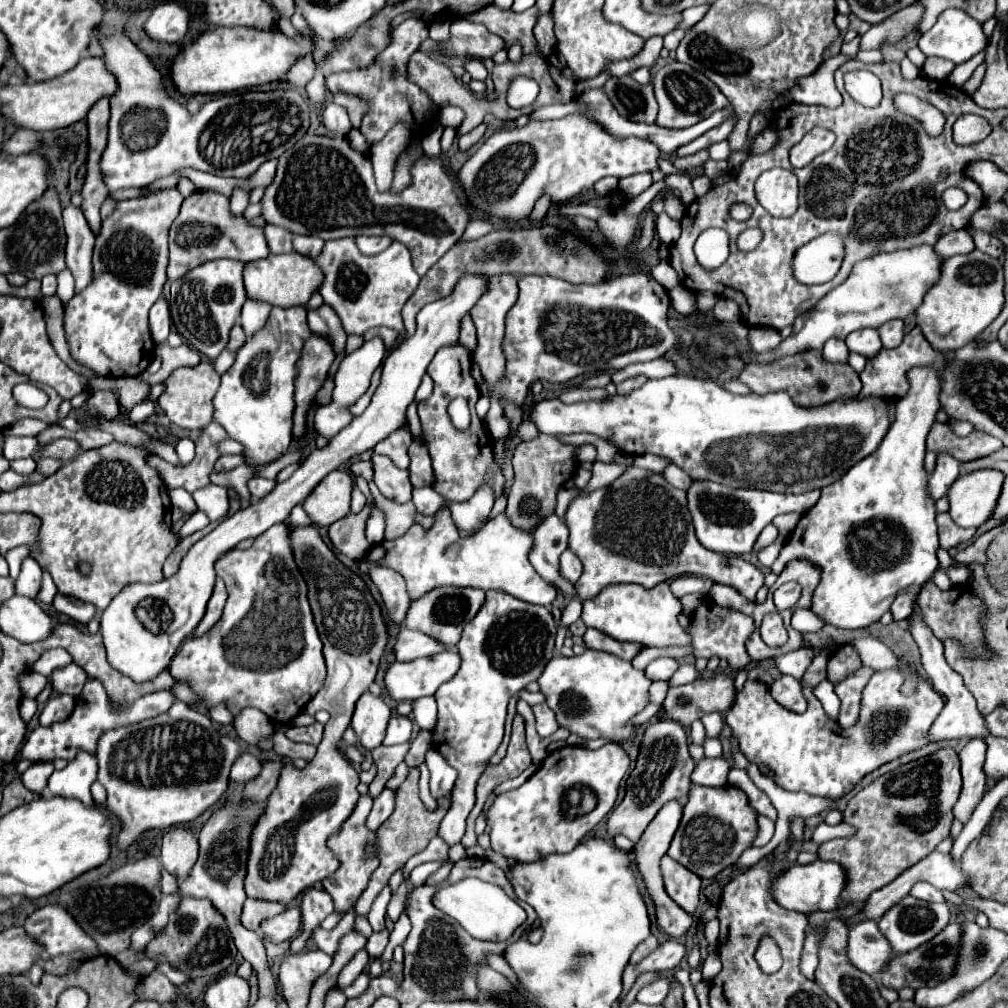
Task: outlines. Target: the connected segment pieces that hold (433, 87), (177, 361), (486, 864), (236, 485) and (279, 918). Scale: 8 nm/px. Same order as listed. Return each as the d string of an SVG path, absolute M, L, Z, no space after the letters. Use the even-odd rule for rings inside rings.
M424 51L412 53L410 63L408 63L408 77L428 93L428 97L432 99L432 103L434 103L438 109L440 109L440 107L446 107L446 105L456 105L456 107L460 107L460 109L466 113L464 122L457 129L458 136L464 135L468 133L468 131L472 131L476 125L482 123L482 119L484 119L484 115L486 115L484 101L478 99L478 97L476 97L476 99L470 99L472 95L470 95L468 87L466 87L464 83L460 83L460 81L454 81L452 71L450 71L446 65L434 61L434 59L432 59L430 55L426 55Z
M182 343L178 349L172 349L168 345L156 345L156 355L162 357L162 367L154 374L143 372L137 376L139 380L148 385L164 383L176 367L188 367L188 365L198 365L200 363L200 353L186 343Z
M462 859L458 863L454 863L454 869L452 869L452 875L446 883L454 883L458 879L464 879L464 877L478 877L482 881L488 881L488 883L494 883L498 887L502 887L510 897L514 897L514 891L512 891L512 885L508 883L506 875L502 869L498 869L492 861L488 859Z
M244 465L236 467L236 469L232 469L232 471L226 471L226 473L216 473L216 471L214 471L214 473L212 473L212 483L222 485L222 487L226 487L226 489L234 489L240 497L250 499L250 493L248 493L246 483L248 483L248 479L250 479L254 473L256 473L256 471L252 471L252 469L244 467Z
M294 903L290 907L284 909L284 913L272 917L270 921L264 921L260 927L262 933L266 933L272 941L288 941L294 935L298 935L302 931L302 911L300 907Z

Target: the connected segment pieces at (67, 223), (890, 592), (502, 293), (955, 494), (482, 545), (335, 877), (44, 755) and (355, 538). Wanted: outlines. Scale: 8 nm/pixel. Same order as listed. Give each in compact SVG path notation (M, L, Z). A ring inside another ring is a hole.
M68 205L64 209L64 229L66 229L66 265L74 275L76 293L82 293L86 285L92 283L92 247L94 235L82 215L80 207Z
M922 367L912 369L908 373L908 379L910 391L906 397L898 399L896 421L892 423L888 437L884 437L884 441L880 443L880 449L876 449L876 453L870 453L870 457L864 457L864 461L852 465L838 481L822 489L818 503L802 515L798 527L772 565L772 571L780 573L788 561L792 561L794 557L804 557L822 567L822 579L812 599L812 611L834 627L870 627L872 623L880 621L886 611L890 611L892 601L900 593L912 593L914 597L918 597L924 583L932 581L934 573L938 571L938 535L934 521L936 511L934 501L926 491L928 475L924 471L924 443L936 419L936 411L940 409L940 377L934 369Z
M512 273L494 275L488 279L488 293L484 293L484 297L480 297L480 301L470 311L470 317L474 321L476 335L478 335L478 345L472 353L472 361L480 365L480 371L486 377L490 389L494 387L496 381L500 381L504 373L504 355L500 349L500 343L504 337L504 317L508 309L516 303L516 299L518 299L518 277Z
M994 469L960 475L948 489L952 521L958 527L980 527L992 515L1002 481L1004 473Z
M440 509L434 513L434 525L432 529L424 529L422 525L412 525L402 537L394 539L394 541L386 541L384 543L384 557L380 561L366 557L366 561L360 561L360 575L368 577L370 575L370 565L386 565L398 573L404 575L406 585L408 585L408 595L412 601L420 599L424 593L430 593L432 589L438 587L474 587L474 589L482 589L482 591L490 591L490 589L500 589L512 597L518 597L522 601L534 603L534 605L544 605L548 607L554 599L556 599L556 589L554 585L550 585L548 581L544 581L530 565L528 561L528 553L532 549L532 537L528 533L524 533L522 529L516 529L510 521L510 517L506 513L500 513L496 517L492 517L480 531L478 537L470 537L464 539L460 537L458 529L454 527L454 523L450 521L450 513L448 509Z
M362 795L360 801L356 803L356 809L352 811L352 817L348 817L348 821L344 821L344 825L340 827L340 833L334 833L332 837L328 837L328 847L332 849L332 853L336 853L336 859L340 861L340 867L332 873L332 877L326 877L322 881L322 887L330 893L336 913L346 913L346 911L352 909L352 905L356 903L360 893L366 889L372 873L378 867L376 857L370 857L370 859L364 857L368 841L374 839L374 833L364 825L370 809L372 809L372 797Z
M88 679L88 683L84 685L80 697L78 697L74 713L66 721L62 721L62 723L54 723L50 727L36 727L30 733L30 737L24 741L24 745L20 749L20 757L28 759L28 761L56 759L56 757L62 757L62 759L70 761L76 755L76 749L86 749L86 751L94 753L96 741L98 741L100 733L104 733L108 729L114 729L114 727L120 727L120 725L138 723L142 719L150 719L150 717L156 717L160 713L166 713L172 707L174 701L176 701L176 697L174 697L172 691L156 691L152 695L144 695L144 697L132 701L130 705L126 705L122 709L116 709L108 701L108 693L100 685L100 681Z
M364 507L358 515L350 513L328 527L328 535L336 551L344 553L350 559L362 559L368 553L368 541L364 537L368 513L370 509Z

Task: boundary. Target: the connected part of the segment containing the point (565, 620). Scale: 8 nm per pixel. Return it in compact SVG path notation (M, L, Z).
M570 599L570 603L564 607L564 613L562 613L562 625L572 625L578 617L580 617L580 611L582 611L582 603L580 599Z

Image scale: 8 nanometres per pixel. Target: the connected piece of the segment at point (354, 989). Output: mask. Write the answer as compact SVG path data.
M363 971L350 986L346 988L339 988L336 986L336 989L341 990L348 999L351 999L359 997L362 993L364 993L364 991L368 988L369 982L370 976L367 972Z

